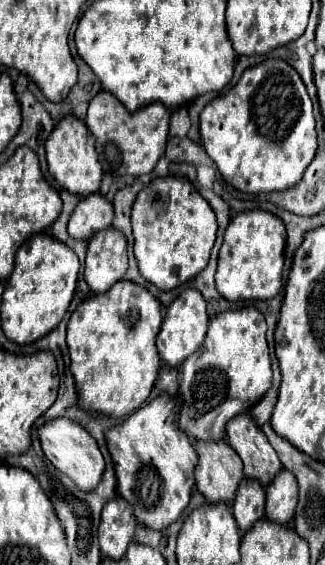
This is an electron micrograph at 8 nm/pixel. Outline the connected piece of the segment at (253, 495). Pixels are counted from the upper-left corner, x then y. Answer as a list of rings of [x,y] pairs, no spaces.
[[[257,480],[241,482],[233,502],[233,516],[241,532],[247,532],[257,520],[265,518],[265,490]]]

